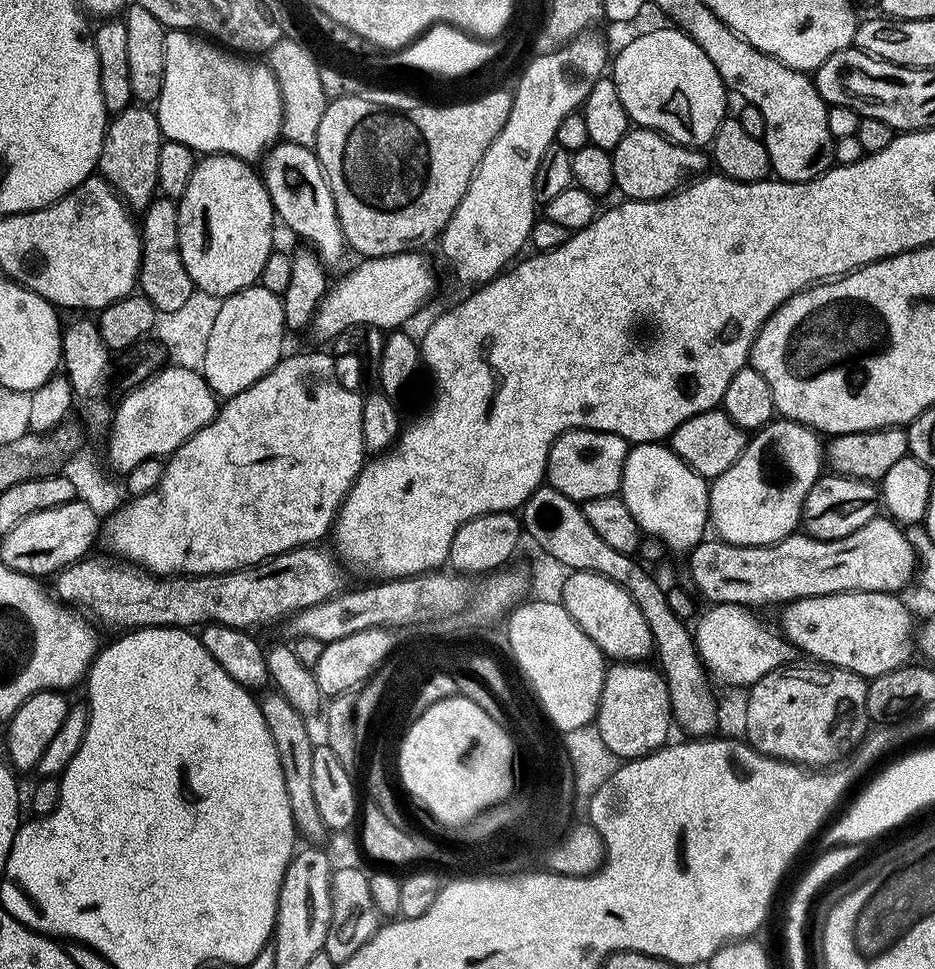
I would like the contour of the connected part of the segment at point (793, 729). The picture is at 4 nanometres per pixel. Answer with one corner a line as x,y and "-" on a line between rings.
781,666
775,672
766,673
756,684
747,689
748,705
744,708
744,728
748,731
747,743
764,756
775,756
777,760
786,760
801,766
807,766
813,770
823,769
825,766
835,765
843,756
851,757
858,745
863,741
870,728
868,711
866,710
866,690
868,680
865,677
854,674
845,668
833,668
831,666
812,666
816,668
800,668
801,666

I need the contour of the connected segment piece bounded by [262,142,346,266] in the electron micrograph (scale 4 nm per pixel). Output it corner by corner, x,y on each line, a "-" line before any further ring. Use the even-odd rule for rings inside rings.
277,142
263,157
262,179
270,194
273,213
293,232
305,240
307,247
325,266
336,264
346,253
344,235
340,229
334,198
324,177
315,151
307,144

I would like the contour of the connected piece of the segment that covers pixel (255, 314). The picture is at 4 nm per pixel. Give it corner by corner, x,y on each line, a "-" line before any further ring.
255,284
225,297
206,345
204,380
219,397
236,396
264,377
282,358
284,334
282,299
272,291

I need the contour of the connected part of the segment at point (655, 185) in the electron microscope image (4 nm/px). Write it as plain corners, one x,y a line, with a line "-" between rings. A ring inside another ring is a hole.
629,127
622,142
618,142
618,146
611,149
616,188
621,192
619,195
630,200
660,200
663,196
671,196
685,184
709,171
709,157
702,153
700,148
675,144
652,128

